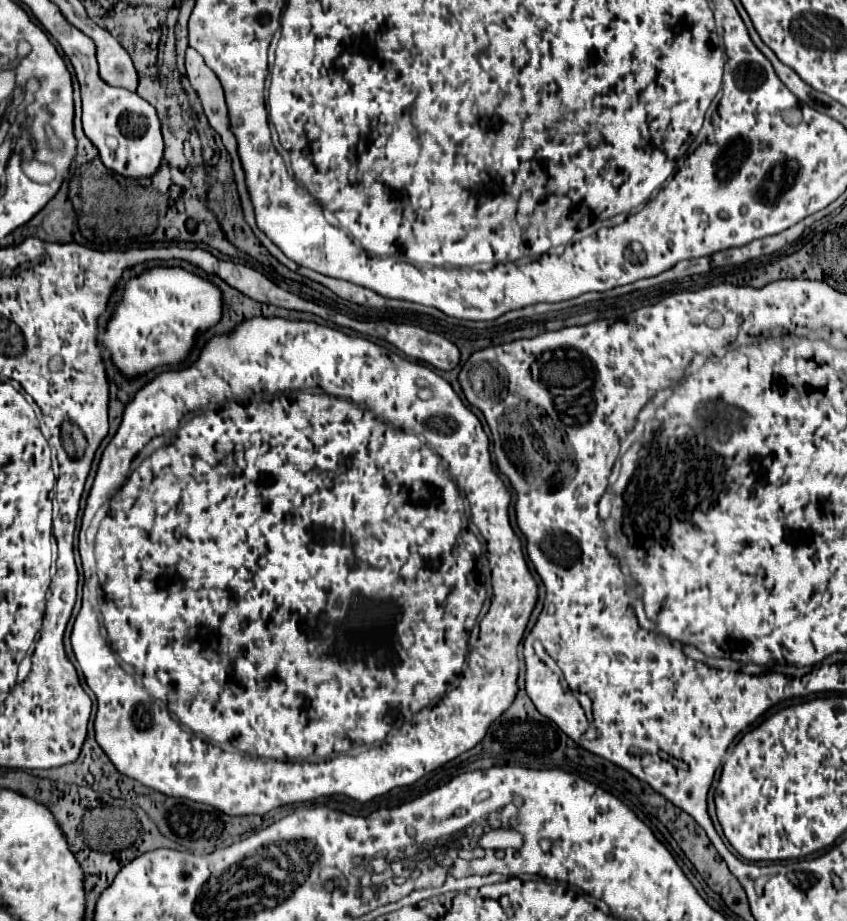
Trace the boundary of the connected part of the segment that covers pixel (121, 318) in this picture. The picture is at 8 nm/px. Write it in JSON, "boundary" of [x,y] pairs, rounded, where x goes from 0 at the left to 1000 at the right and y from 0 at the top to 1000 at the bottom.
{"boundary":[[[178,290],[148,307],[143,327],[133,333],[119,372],[131,394],[148,412],[162,412],[183,398],[211,396],[230,377],[233,364],[261,349],[263,318],[244,301],[216,290]]]}

